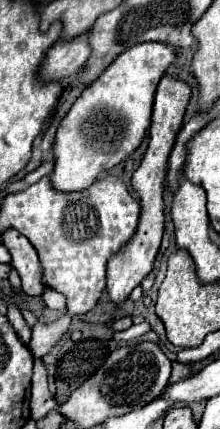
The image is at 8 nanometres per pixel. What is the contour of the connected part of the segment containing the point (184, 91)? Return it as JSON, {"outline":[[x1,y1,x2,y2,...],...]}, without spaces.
{"outline":[[164,75,156,97,154,97,154,111,152,111,152,125,150,125,150,143,148,151,140,163,140,167,132,175,132,187,140,195,140,221,138,229,132,239,108,261,108,295,110,299,120,305,128,299,130,291,140,285,140,281,152,271,154,259,158,255,162,231,164,231,164,177,170,151,174,147,176,135,182,127,184,113,192,95,192,87,186,81,174,79,172,75]]}

